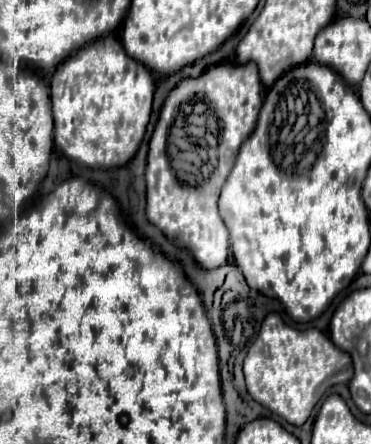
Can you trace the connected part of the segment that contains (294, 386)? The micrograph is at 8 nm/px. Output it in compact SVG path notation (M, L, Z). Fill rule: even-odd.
M268 313L244 359L244 377L254 401L292 425L302 425L328 387L352 379L352 359L318 329L296 331L278 313Z

